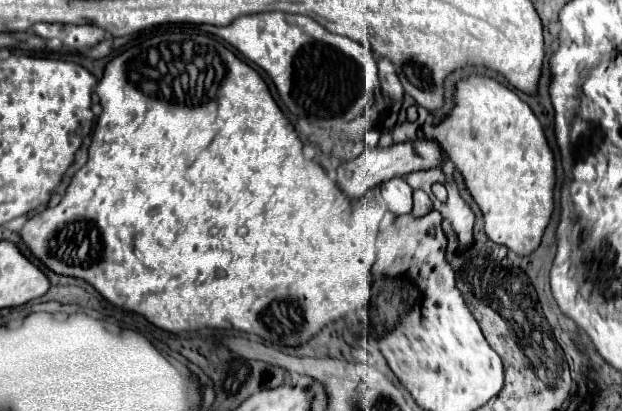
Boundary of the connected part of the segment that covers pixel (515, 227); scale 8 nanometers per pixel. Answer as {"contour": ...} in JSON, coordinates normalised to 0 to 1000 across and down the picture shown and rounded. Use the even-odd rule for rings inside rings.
{"contour":[[[781,185],[740,195],[727,243],[727,268],[691,311],[688,336],[711,355],[746,428],[752,467],[775,511],[781,574],[826,618],[859,613],[891,511],[891,380],[865,287],[820,214]]]}

